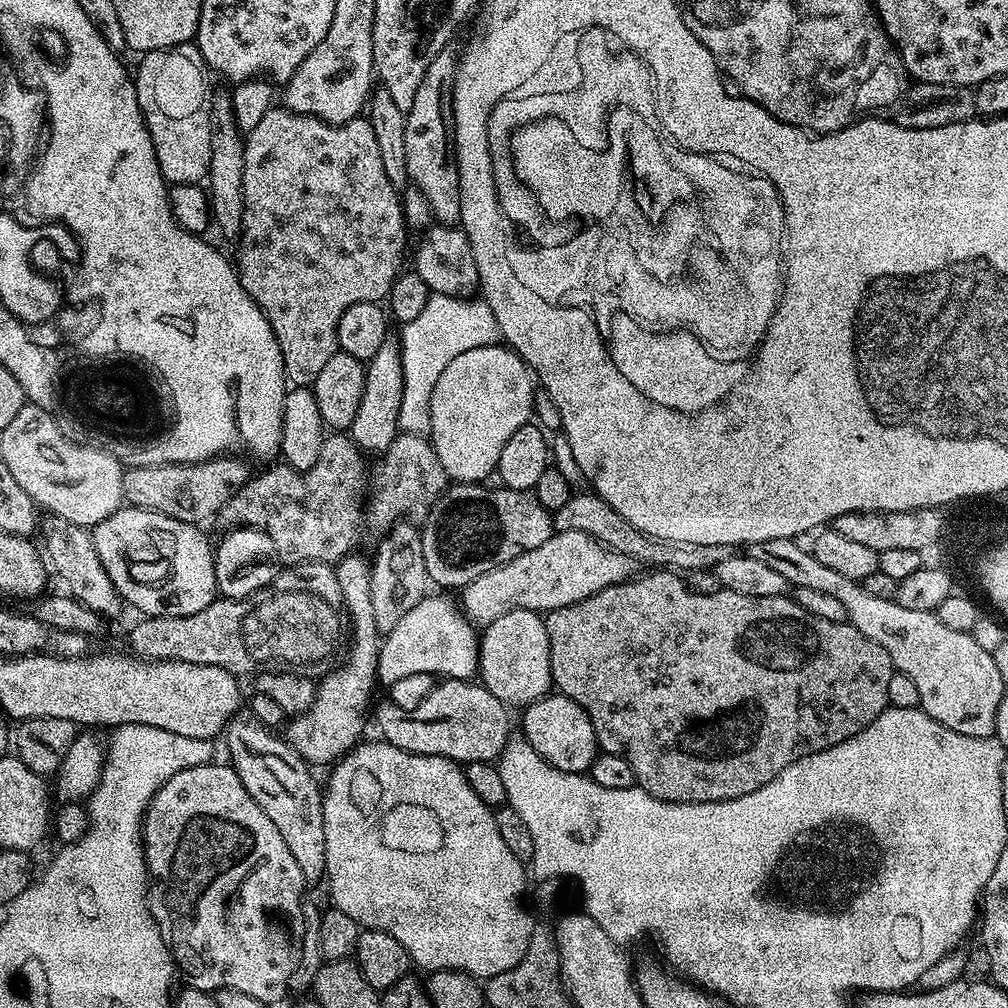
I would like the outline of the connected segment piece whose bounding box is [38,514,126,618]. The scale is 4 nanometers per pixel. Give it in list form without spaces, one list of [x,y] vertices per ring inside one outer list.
[[[51,514],[45,515],[38,524],[39,535],[44,535],[43,551],[46,553],[47,563],[51,571],[60,575],[60,580],[65,584],[67,595],[73,596],[90,610],[94,610],[105,618],[116,616],[126,608],[124,599],[114,590],[114,582],[98,562],[98,552],[94,550],[91,531],[74,522],[66,522],[66,518],[58,518]]]

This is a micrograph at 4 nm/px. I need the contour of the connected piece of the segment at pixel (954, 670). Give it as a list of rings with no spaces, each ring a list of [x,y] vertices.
[[[770,538],[770,542],[749,544],[746,554],[750,558],[758,558],[758,562],[762,562],[765,566],[770,566],[771,569],[777,571],[778,574],[782,574],[793,589],[823,590],[824,593],[831,594],[833,598],[838,598],[838,602],[842,602],[842,607],[845,608],[851,624],[858,630],[862,630],[862,634],[866,634],[866,638],[878,642],[878,646],[882,646],[882,650],[886,650],[886,654],[890,654],[895,671],[906,674],[914,681],[920,699],[919,707],[926,714],[930,714],[930,718],[934,718],[934,722],[942,722],[942,726],[946,726],[958,734],[966,734],[974,738],[992,735],[994,713],[998,710],[998,702],[1002,702],[1002,698],[1006,694],[1006,686],[998,675],[998,666],[994,666],[991,652],[982,650],[982,646],[978,646],[978,642],[974,642],[971,634],[958,630],[946,630],[946,625],[940,621],[935,612],[906,610],[906,606],[902,606],[896,600],[887,600],[878,598],[875,594],[869,594],[861,581],[845,578],[835,570],[829,570],[824,563],[818,562],[818,558],[814,558],[812,552],[800,549],[796,545],[795,539]]]

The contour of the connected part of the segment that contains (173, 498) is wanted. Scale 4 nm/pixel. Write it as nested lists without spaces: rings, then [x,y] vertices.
[[[225,454],[215,456],[212,460],[204,460],[201,464],[159,464],[158,466],[138,466],[137,468],[128,466],[124,468],[122,478],[122,490],[124,499],[133,508],[145,508],[154,510],[158,514],[166,514],[170,518],[178,518],[182,522],[190,522],[197,526],[203,525],[203,520],[211,521],[226,502],[242,485],[250,479],[248,464],[244,460],[239,460],[239,455]]]

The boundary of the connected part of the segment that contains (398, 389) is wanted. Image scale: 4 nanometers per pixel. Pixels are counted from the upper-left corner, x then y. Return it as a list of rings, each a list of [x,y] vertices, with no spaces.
[[[389,338],[382,342],[378,354],[374,354],[374,358],[367,361],[364,370],[362,402],[358,402],[358,414],[354,414],[354,422],[350,429],[350,439],[356,443],[361,453],[382,454],[394,442],[400,422],[403,385],[400,341]]]

